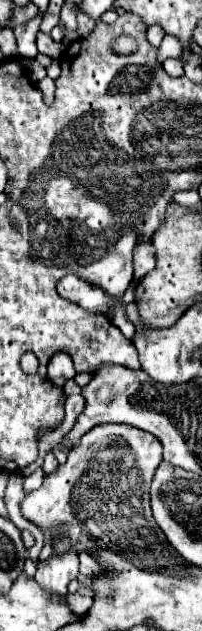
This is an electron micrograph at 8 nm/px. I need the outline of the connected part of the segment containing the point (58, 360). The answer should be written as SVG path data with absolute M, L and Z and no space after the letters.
M61 351L55 353L47 365L47 377L55 383L55 385L63 385L67 379L75 377L75 367L73 367L73 359Z

